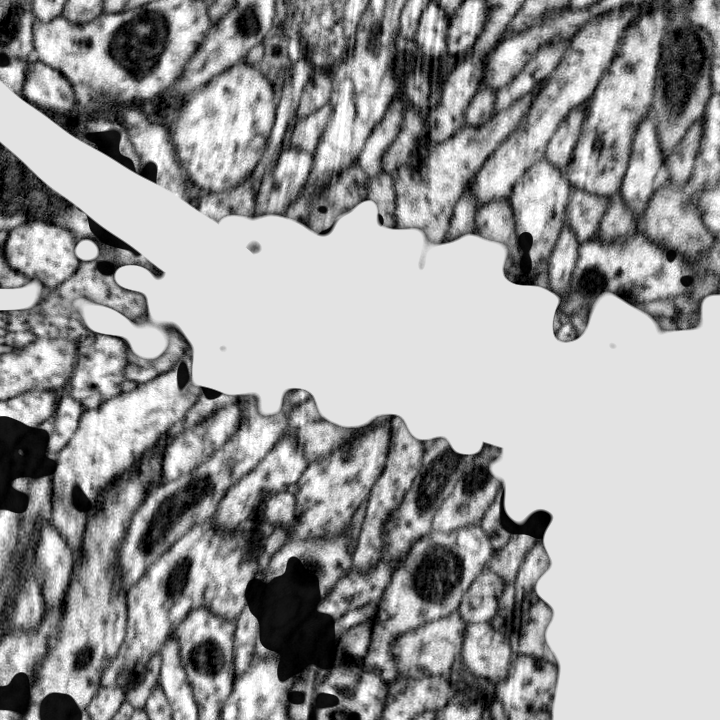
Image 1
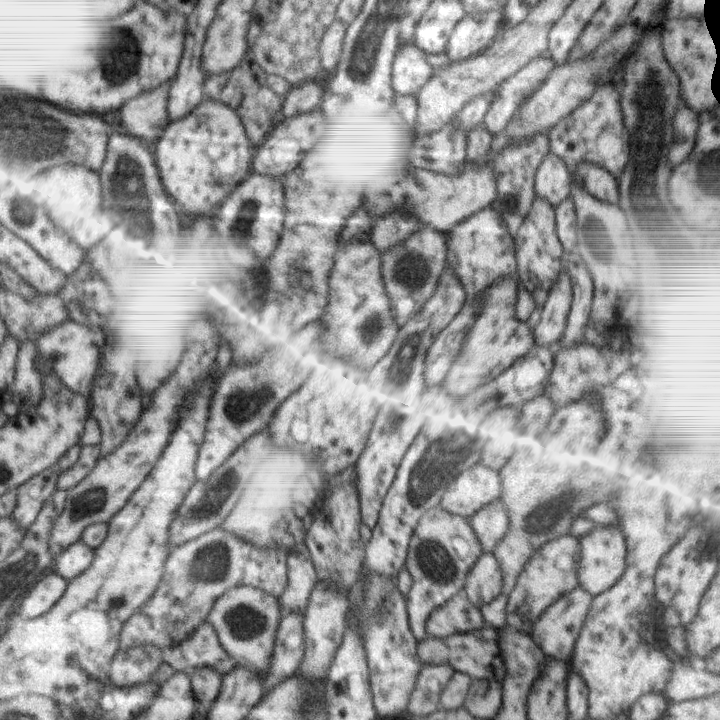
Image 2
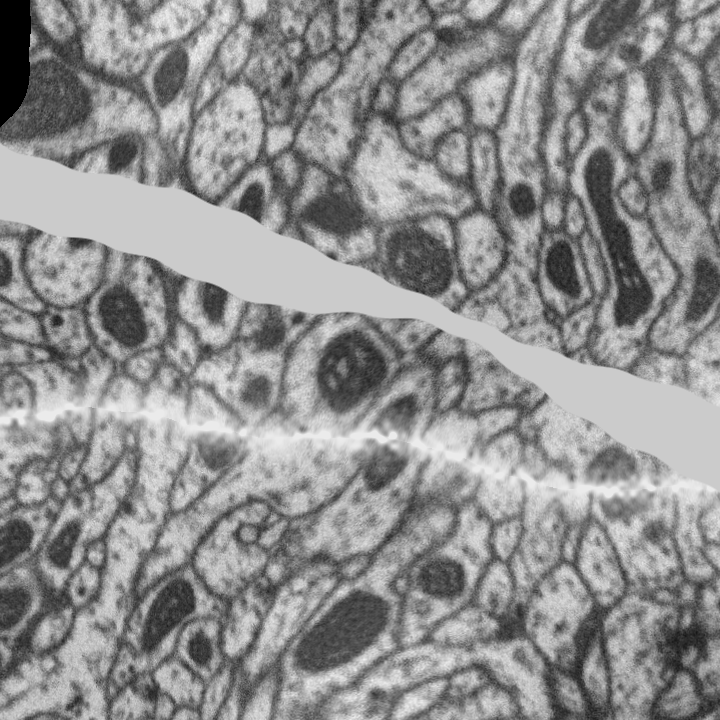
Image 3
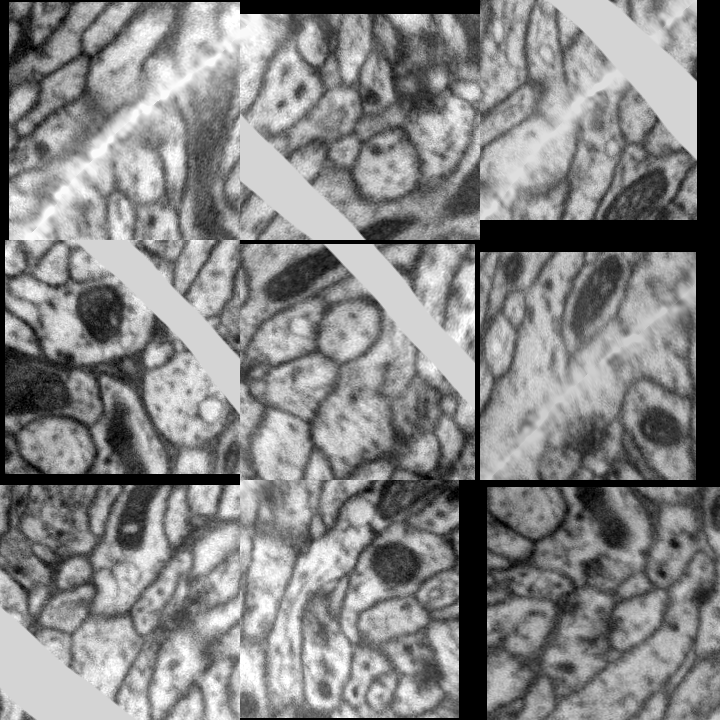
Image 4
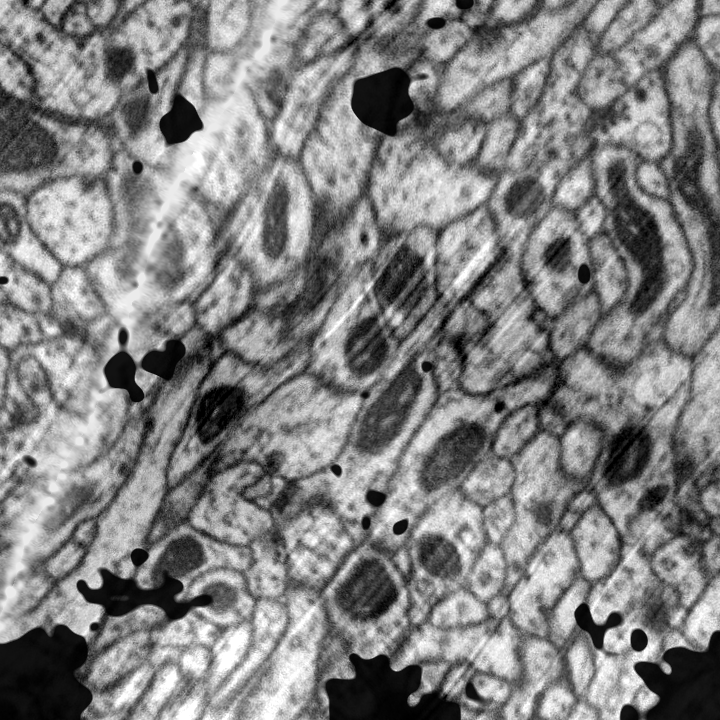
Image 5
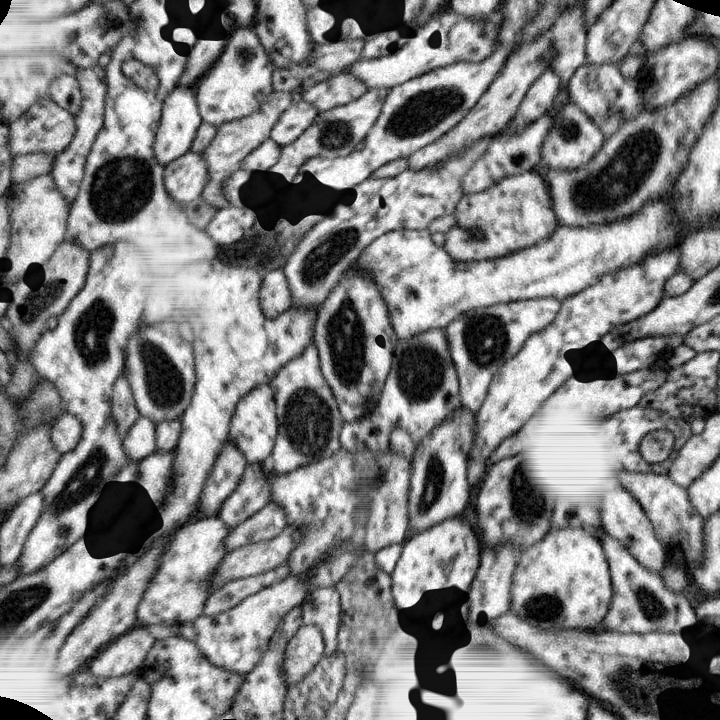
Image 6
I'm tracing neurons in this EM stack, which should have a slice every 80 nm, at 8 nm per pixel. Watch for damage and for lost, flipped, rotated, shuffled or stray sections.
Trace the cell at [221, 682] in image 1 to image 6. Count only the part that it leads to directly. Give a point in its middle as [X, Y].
[570, 138]

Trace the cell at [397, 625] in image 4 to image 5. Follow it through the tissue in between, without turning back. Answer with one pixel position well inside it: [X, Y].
[464, 609]

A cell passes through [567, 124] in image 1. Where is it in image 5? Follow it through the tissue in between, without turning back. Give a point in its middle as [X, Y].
[575, 188]

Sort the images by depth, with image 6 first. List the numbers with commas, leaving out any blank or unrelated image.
6, 3, 5, 2, 4, 1

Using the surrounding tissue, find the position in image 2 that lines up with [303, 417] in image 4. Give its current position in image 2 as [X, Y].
[562, 657]

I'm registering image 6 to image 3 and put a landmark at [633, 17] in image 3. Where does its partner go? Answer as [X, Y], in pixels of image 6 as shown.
[0, 607]

